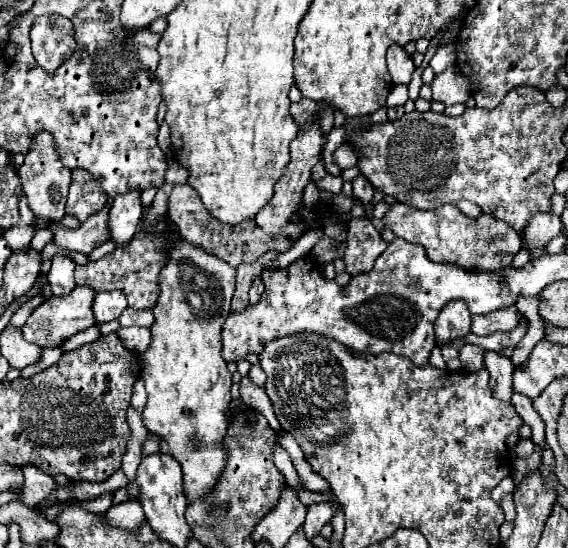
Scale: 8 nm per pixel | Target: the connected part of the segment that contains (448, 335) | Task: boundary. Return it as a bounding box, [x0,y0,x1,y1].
[436,301,470,345]

